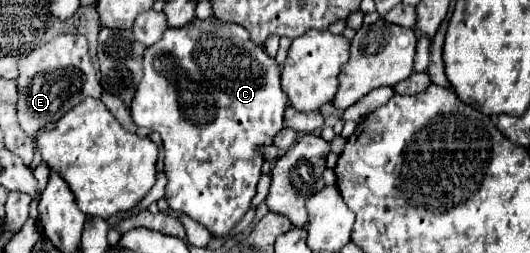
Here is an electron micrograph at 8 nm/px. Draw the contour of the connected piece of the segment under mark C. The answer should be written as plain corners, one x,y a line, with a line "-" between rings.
192,19
184,27
166,29
160,41
146,47
144,57
142,57
142,67
144,67
144,75
142,75
142,81
138,83
138,89
130,103
130,115
138,127
148,127
148,129
160,133
160,137
164,141
164,175
168,179
164,197
168,201
168,207
174,209
176,213
186,213
194,221
202,223
214,237
224,237
250,209
250,201
256,193
256,183
260,179
260,167
264,163
260,147
272,145
274,135
284,127
284,111
288,107
288,97
284,95
284,91
280,87
280,67
276,65
276,61
272,57
266,55
264,47
258,47
250,41
250,35
246,33
246,29
242,29
240,25
234,25
234,23
220,23
214,19
212,21
210,19
206,19
206,21

